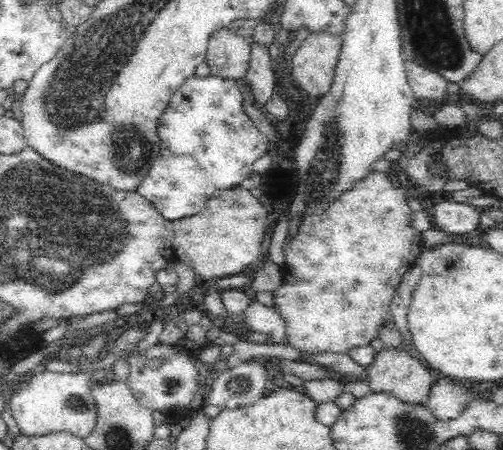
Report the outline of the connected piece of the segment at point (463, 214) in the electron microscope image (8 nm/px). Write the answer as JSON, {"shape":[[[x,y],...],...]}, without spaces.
{"shape":[[[448,199],[437,204],[432,204],[434,216],[432,221],[434,227],[456,235],[476,232],[480,227],[480,215],[485,212],[483,209],[469,203],[456,203]]]}

